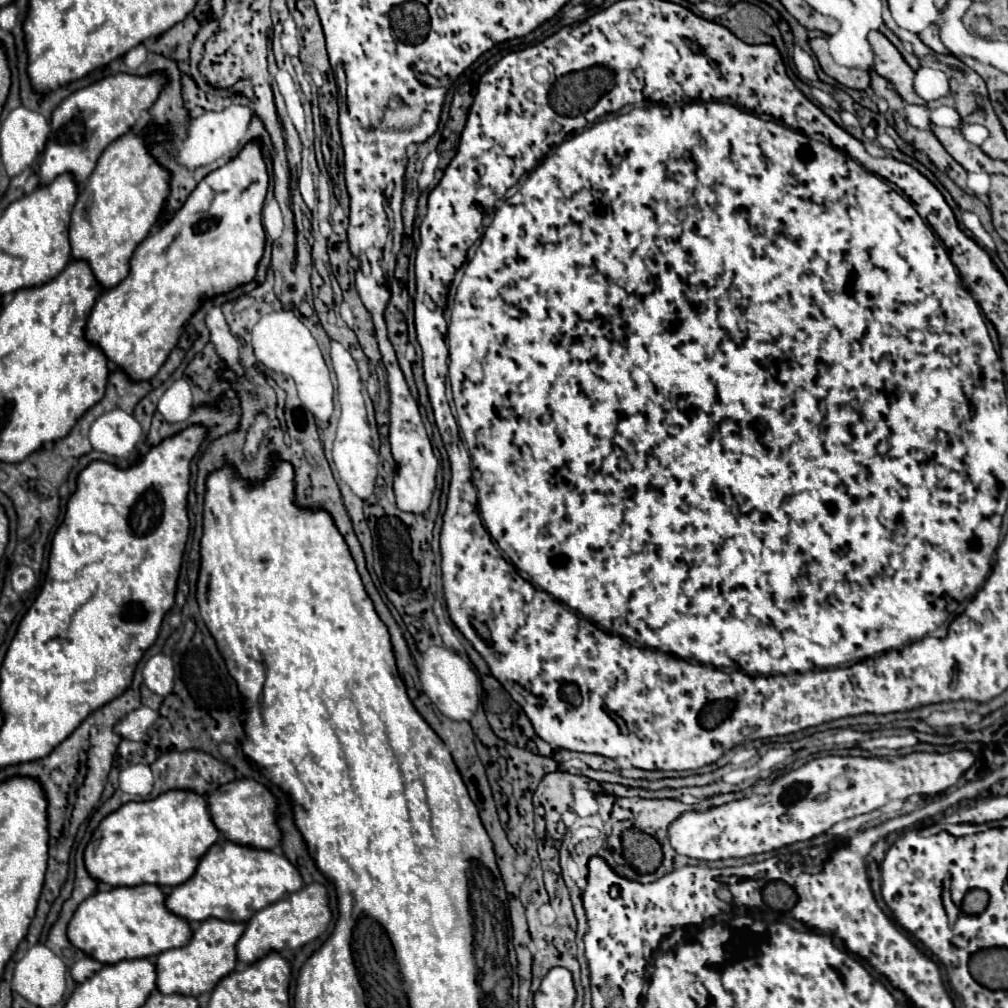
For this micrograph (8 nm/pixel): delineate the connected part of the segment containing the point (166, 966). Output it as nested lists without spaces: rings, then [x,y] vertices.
[[[209,918],[197,924],[193,938],[187,946],[165,950],[157,956],[157,990],[163,994],[189,994],[199,996],[211,992],[215,984],[235,970],[237,942],[245,932],[245,922]]]

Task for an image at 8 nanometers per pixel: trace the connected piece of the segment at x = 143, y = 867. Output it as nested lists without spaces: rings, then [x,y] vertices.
[[[173,790],[157,796],[149,802],[127,802],[117,812],[109,814],[93,832],[91,842],[85,848],[85,866],[89,874],[111,886],[139,886],[139,884],[159,884],[159,886],[179,886],[197,870],[197,860],[205,856],[205,848],[211,848],[221,832],[211,820],[207,798],[197,792]]]

